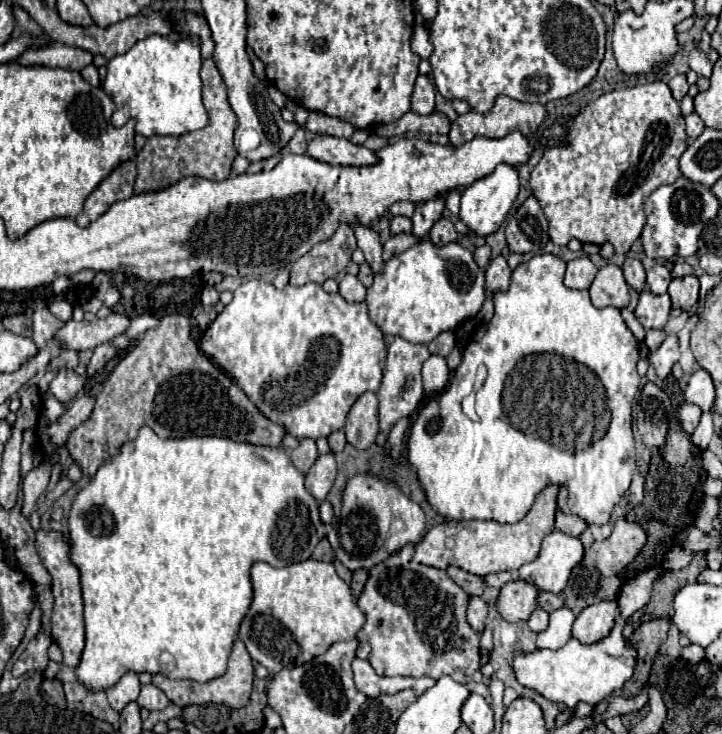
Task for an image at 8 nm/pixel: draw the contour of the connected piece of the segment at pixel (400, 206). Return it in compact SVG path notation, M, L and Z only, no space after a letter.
M396 203L396 207L390 207L390 213L388 215L404 215L404 217L408 217L408 219L412 219L412 215L414 215L414 211L416 211L416 205L414 203Z

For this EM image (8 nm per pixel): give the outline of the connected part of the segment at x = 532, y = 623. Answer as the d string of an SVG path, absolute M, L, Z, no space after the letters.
M536 609L528 619L528 627L534 633L542 633L548 627L548 613L544 609Z

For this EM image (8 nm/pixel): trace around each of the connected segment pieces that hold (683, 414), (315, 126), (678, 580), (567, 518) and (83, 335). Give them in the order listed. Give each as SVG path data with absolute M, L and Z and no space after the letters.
M684 403L684 405L678 409L678 419L680 419L680 425L682 425L682 429L684 429L688 435L692 435L692 433L694 433L694 429L698 427L700 415L702 415L700 407L690 405L690 403Z
M312 111L308 115L308 121L304 127L312 133L318 133L318 135L334 135L334 137L344 137L344 139L350 139L354 135L354 131L358 129L358 127L350 125L348 121L328 117L328 115L320 115L316 111Z
M698 553L694 557L694 561L680 569L680 571L664 571L652 589L652 599L648 601L646 607L642 607L640 611L636 611L630 617L630 623L634 629L638 629L642 623L650 621L650 619L670 619L672 617L672 603L674 603L674 595L696 581L696 575L706 567L704 561L704 553Z
M558 513L554 527L556 527L558 531L570 535L570 537L578 537L578 535L588 527L588 523L582 521L580 517L576 517L576 515L562 515L562 513Z
M110 313L106 319L96 321L68 321L56 337L62 341L64 347L86 351L96 349L102 343L110 343L114 337L126 333L130 327L130 317L124 313Z

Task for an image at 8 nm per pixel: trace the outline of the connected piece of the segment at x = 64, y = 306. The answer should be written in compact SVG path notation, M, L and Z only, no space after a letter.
M54 301L48 309L58 319L72 319L72 305L68 301Z

